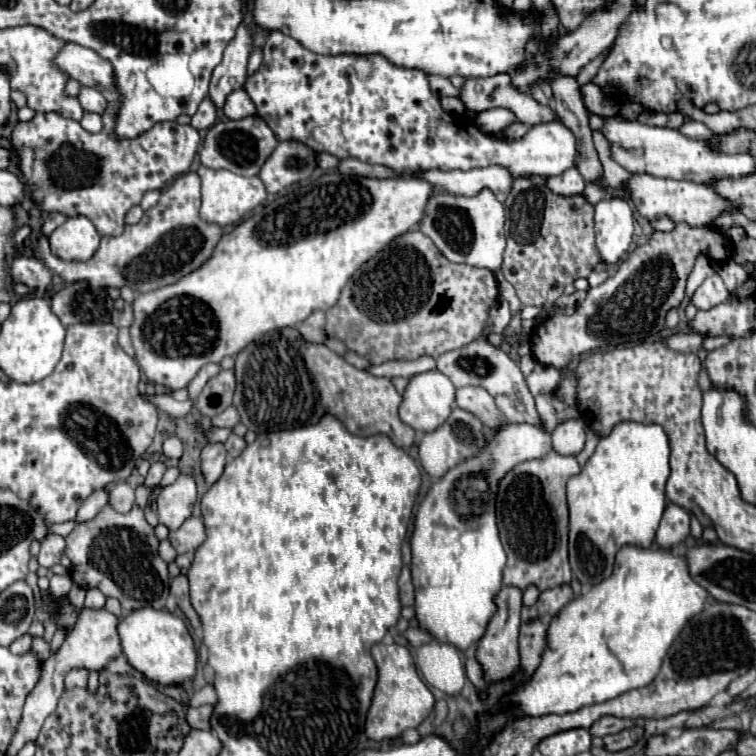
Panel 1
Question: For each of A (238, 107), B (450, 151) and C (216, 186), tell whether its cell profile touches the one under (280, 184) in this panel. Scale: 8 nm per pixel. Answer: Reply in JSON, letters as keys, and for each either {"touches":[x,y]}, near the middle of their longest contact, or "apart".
{"A":"apart","B":{"touches":[301,142]},"C":{"touches":[262,183]}}

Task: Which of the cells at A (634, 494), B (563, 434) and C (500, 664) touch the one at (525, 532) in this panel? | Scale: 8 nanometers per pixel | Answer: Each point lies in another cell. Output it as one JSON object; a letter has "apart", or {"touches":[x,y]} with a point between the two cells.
{"A":{"touches":[567,481]},"B":{"touches":[562,454]},"C":{"touches":[514,586]}}

